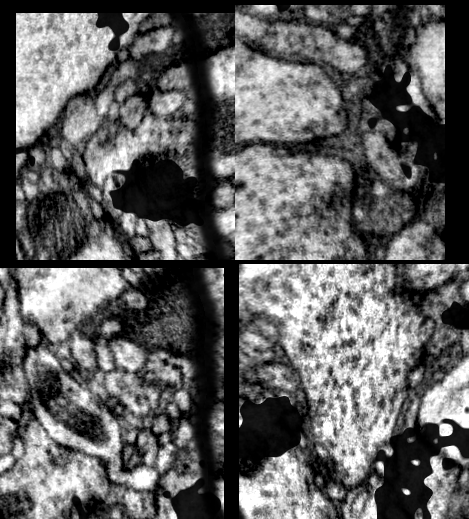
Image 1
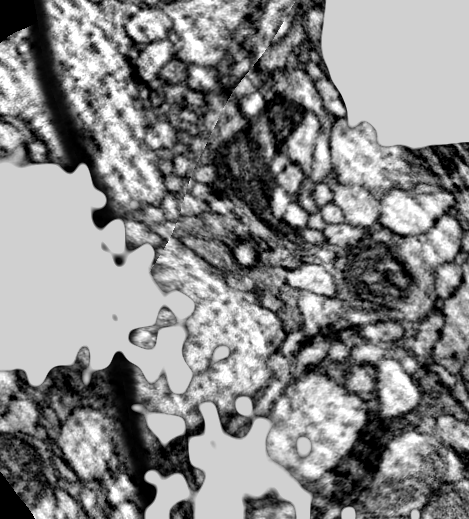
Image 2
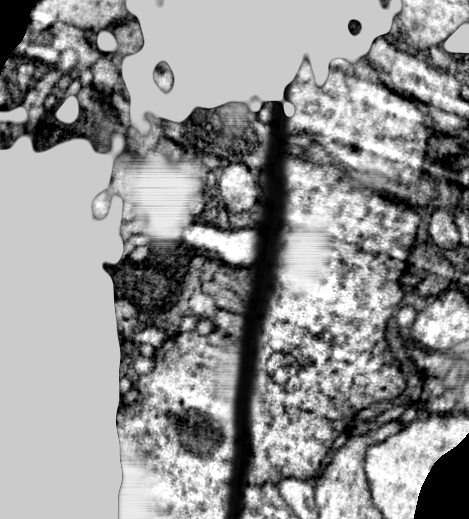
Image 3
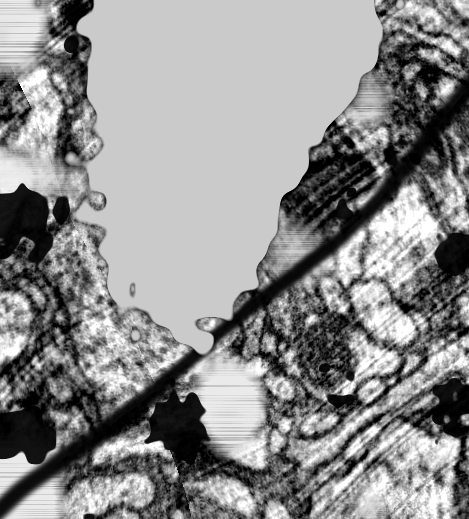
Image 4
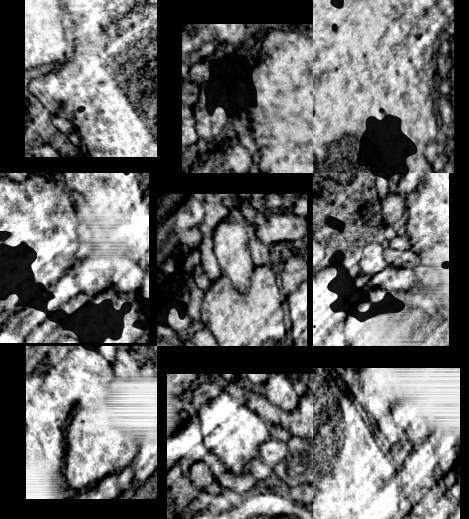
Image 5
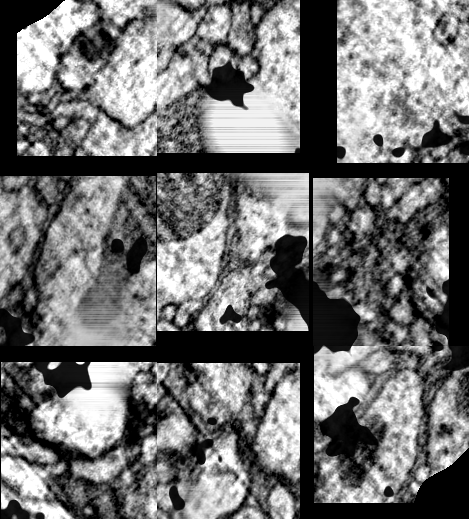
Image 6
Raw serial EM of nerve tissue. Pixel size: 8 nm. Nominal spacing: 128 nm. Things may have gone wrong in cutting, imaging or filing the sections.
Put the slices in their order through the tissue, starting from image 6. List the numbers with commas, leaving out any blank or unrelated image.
6, 5, 4, 2, 3, 1

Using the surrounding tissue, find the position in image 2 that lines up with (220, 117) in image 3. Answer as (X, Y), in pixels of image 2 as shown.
(375, 288)

